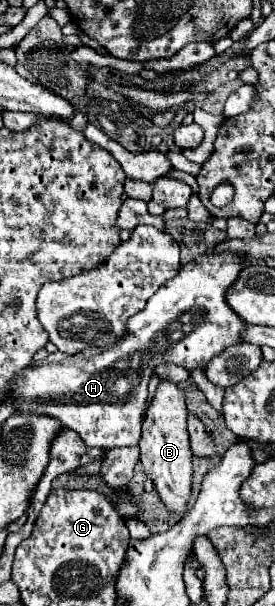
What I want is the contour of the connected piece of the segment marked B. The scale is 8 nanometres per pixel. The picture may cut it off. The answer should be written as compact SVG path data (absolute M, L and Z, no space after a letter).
M160 379L154 399L146 409L146 419L142 425L140 439L140 461L146 475L154 481L156 491L164 505L184 517L188 513L188 499L192 493L192 449L186 429L186 403L184 391L170 379Z

